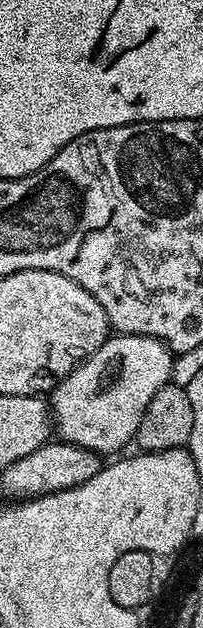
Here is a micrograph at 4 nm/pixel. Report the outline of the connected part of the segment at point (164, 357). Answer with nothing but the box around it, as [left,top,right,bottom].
[50,334,174,454]

